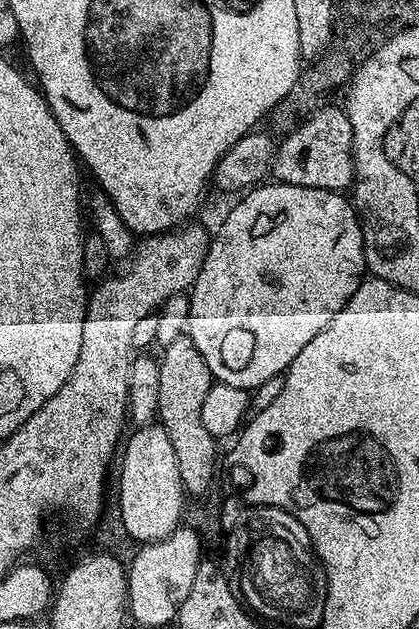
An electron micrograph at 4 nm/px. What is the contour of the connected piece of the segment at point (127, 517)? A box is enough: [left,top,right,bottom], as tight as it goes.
[120,424,186,544]

